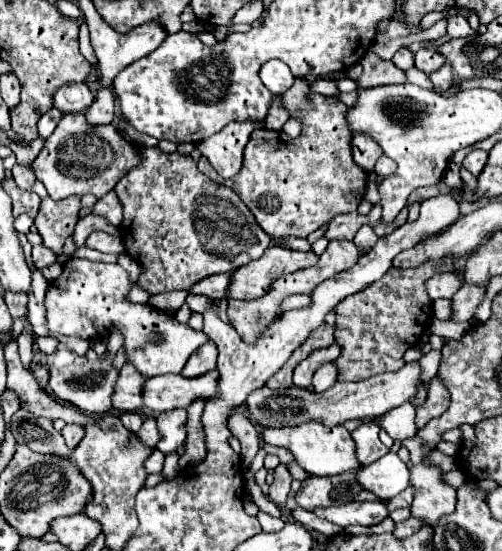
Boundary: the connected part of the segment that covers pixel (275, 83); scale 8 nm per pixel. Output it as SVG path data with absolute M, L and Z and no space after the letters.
M272 59L272 61L266 61L260 69L260 79L262 83L274 93L274 95L282 95L286 93L292 83L294 83L294 77L288 69L286 63L278 61L278 59Z

